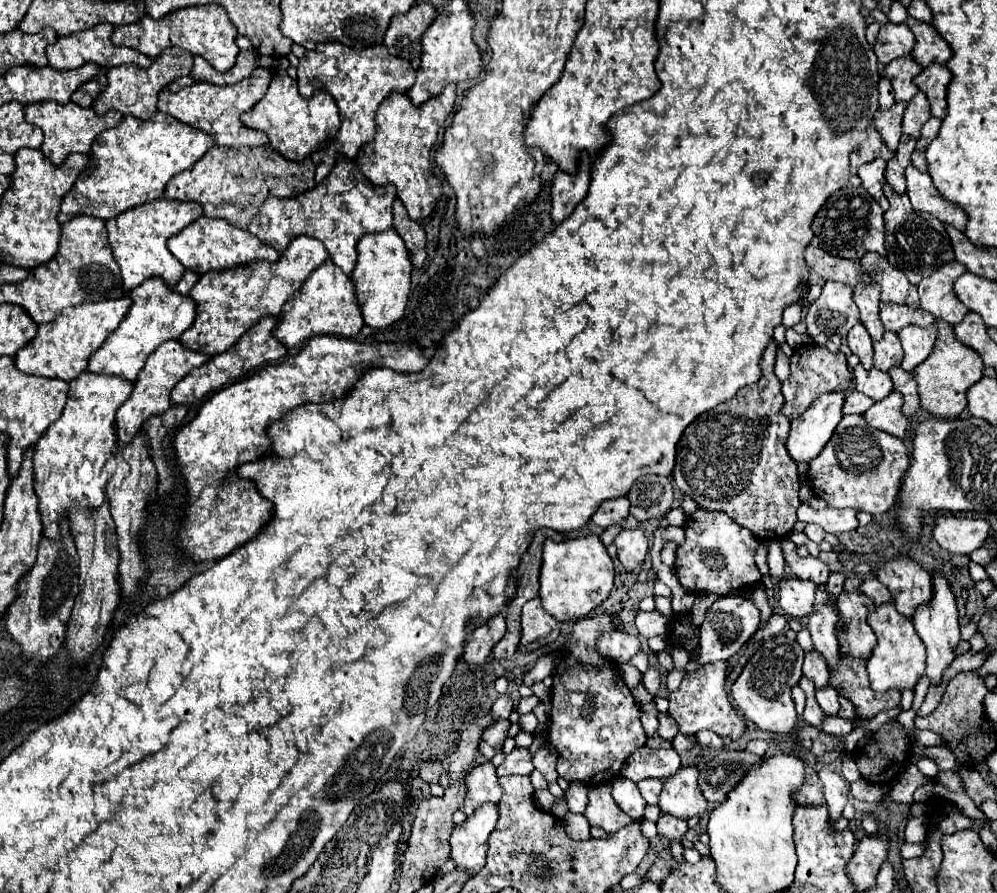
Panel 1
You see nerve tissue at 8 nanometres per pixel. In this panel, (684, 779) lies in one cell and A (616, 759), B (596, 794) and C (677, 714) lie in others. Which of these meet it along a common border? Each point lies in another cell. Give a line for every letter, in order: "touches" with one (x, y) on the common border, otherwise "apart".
A: apart
B: apart
C: apart

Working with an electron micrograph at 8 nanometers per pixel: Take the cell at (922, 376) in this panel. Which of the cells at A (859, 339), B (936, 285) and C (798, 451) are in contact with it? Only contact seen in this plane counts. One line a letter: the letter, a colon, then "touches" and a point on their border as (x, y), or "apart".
A: apart
B: touches (945, 321)
C: apart

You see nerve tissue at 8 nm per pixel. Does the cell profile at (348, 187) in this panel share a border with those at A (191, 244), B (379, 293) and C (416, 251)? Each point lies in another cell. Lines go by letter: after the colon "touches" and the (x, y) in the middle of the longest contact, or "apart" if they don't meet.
A: touches (263, 241)
B: touches (358, 242)
C: touches (392, 212)

